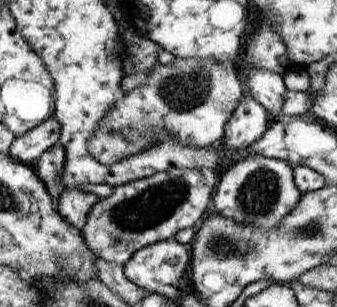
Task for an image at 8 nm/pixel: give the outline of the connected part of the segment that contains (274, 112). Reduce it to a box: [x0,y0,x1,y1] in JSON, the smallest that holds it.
[249,69,286,119]

